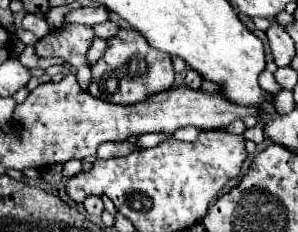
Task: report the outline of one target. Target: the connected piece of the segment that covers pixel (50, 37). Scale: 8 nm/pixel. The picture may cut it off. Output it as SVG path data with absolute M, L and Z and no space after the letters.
M64 23L62 31L48 33L36 43L36 55L38 57L62 57L66 59L74 69L76 77L82 89L88 89L88 83L92 79L90 63L86 59L86 53L94 41L94 29L88 25L78 23Z

